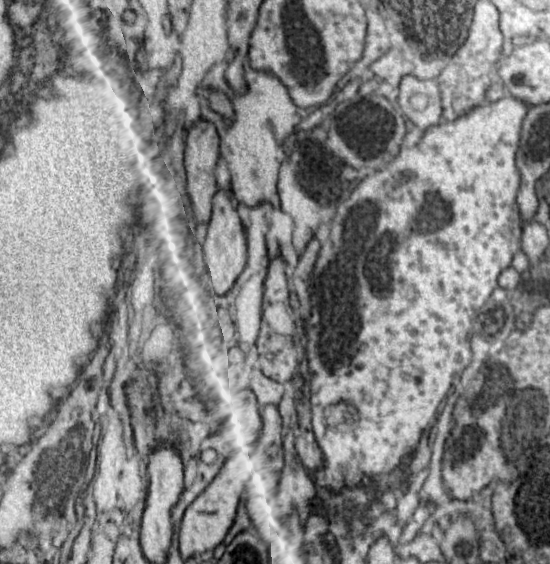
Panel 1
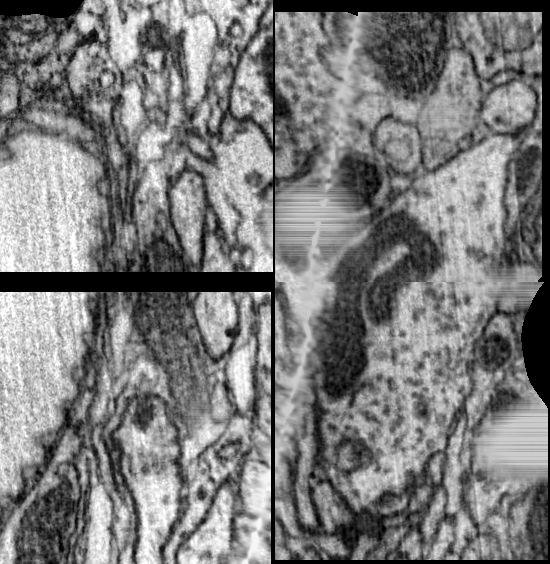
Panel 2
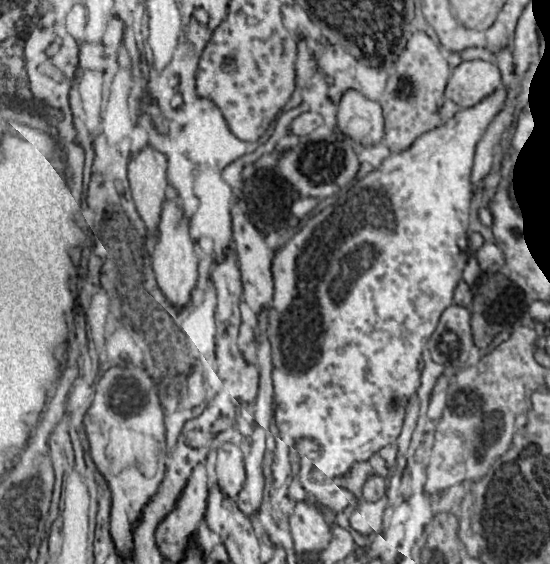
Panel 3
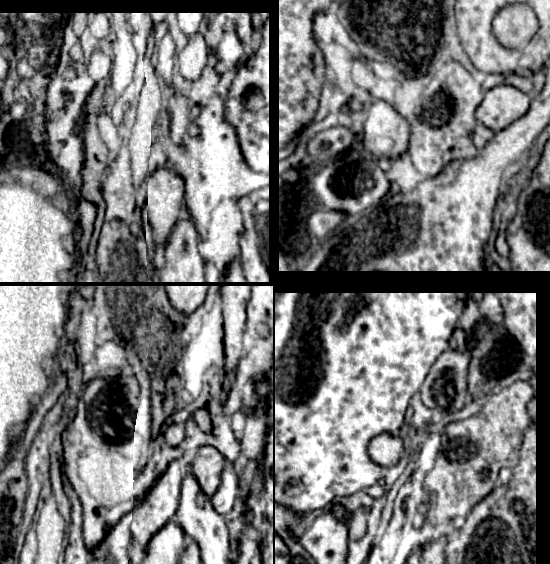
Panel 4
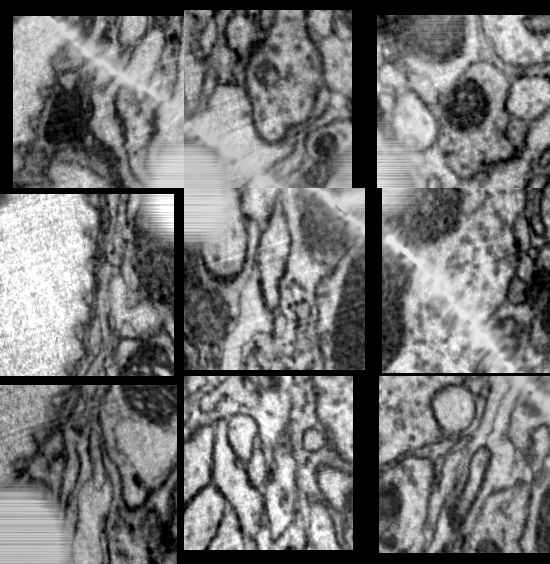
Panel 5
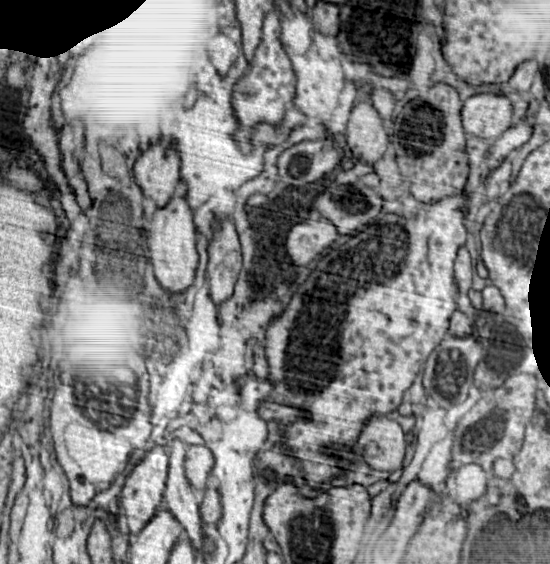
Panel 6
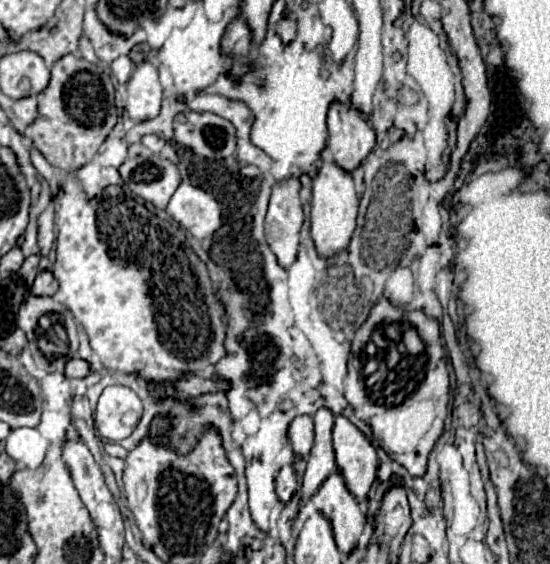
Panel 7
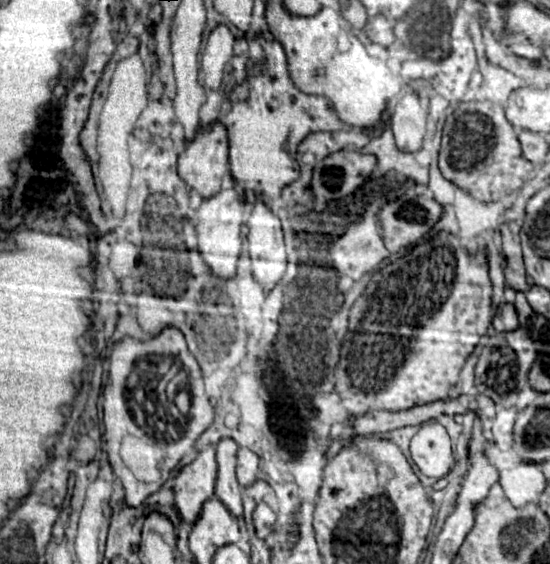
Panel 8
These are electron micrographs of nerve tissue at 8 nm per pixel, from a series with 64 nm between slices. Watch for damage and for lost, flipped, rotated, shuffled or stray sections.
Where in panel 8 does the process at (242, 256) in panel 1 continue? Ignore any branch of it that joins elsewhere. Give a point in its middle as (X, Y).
(220, 220)

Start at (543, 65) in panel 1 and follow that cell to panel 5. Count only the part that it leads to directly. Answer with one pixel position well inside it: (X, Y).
(531, 97)

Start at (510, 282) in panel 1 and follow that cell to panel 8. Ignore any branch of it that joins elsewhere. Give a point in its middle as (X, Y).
(506, 320)

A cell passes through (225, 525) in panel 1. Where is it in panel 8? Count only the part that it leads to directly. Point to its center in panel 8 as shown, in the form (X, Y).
(197, 483)

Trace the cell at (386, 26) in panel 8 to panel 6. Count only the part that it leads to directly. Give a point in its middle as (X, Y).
(327, 17)

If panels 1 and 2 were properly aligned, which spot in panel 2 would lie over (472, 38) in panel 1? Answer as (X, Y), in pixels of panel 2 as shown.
(448, 85)

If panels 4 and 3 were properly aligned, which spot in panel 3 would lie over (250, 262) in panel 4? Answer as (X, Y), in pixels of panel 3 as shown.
(240, 225)

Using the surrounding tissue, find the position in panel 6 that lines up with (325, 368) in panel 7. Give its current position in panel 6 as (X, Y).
(174, 392)

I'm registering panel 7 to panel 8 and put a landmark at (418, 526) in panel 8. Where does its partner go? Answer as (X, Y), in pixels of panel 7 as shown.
(132, 486)

